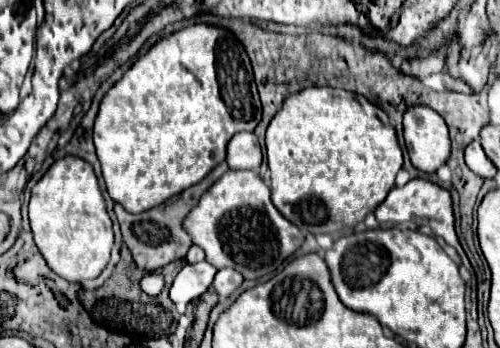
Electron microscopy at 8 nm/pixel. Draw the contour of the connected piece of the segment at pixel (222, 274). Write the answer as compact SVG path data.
M224 268L224 270L218 270L212 286L216 288L216 292L218 292L222 298L226 298L226 296L230 296L230 294L242 284L242 280L244 280L244 278L242 278L236 270Z

